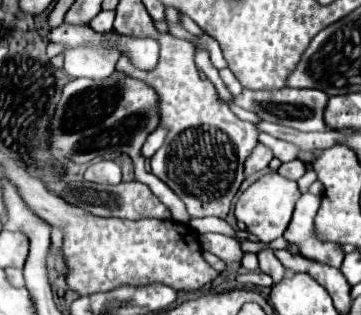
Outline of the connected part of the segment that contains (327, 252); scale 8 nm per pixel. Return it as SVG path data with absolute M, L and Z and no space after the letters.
M311 193L302 194L295 205L293 219L283 237L295 243L303 257L327 263L331 267L341 267L345 255L341 247L331 241L321 241L315 235L315 215L319 211L319 205L321 197Z

